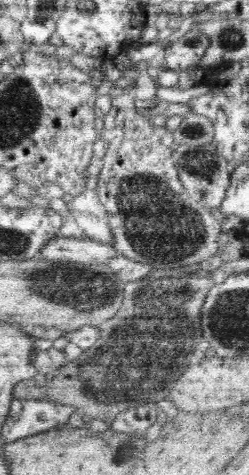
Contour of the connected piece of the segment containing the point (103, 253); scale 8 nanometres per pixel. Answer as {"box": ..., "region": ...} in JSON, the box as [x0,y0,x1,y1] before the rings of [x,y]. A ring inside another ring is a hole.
{"box":[39,235,119,269],"region":[[[57,235],[47,241],[39,255],[53,262],[73,263],[78,266],[89,265],[92,269],[100,269],[101,265],[119,253],[111,244],[105,244],[91,238],[73,238]]]}

